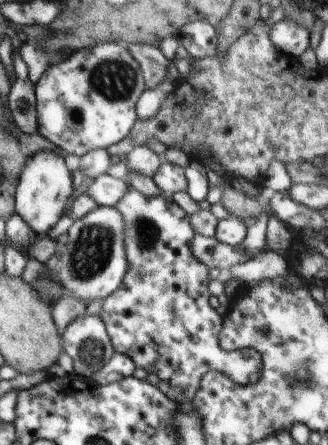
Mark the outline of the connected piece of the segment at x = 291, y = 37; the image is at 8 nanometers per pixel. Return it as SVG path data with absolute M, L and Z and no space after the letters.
M285 18L271 27L270 40L277 51L297 60L309 48L310 34L305 26Z

